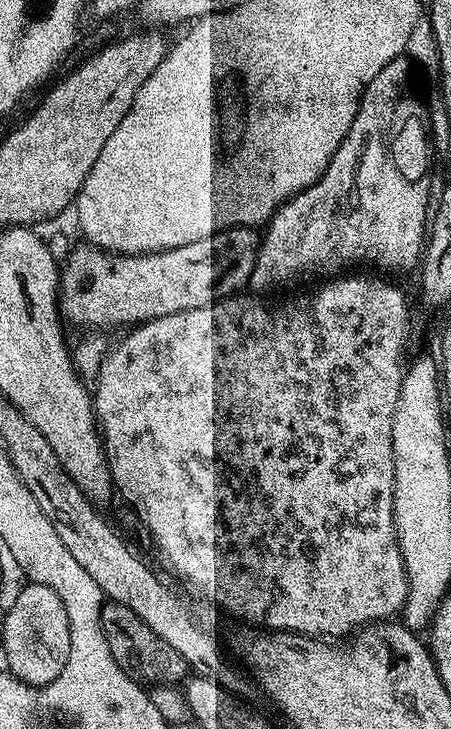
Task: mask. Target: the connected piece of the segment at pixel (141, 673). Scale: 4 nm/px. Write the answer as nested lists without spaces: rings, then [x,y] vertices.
[[[105,603],[100,621],[102,634],[106,634],[106,642],[110,645],[110,654],[114,654],[114,662],[122,666],[127,676],[151,686],[179,685],[189,675],[190,669],[182,654],[178,654],[174,646],[166,646],[166,642],[162,642],[162,638],[158,638],[158,634],[154,634],[154,630],[150,630],[150,626],[146,626],[146,622],[142,622],[142,618],[130,610],[130,606]]]

